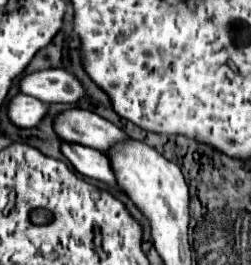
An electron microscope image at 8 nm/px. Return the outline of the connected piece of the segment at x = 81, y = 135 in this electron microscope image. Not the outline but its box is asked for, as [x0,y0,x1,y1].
[54,107,126,153]

